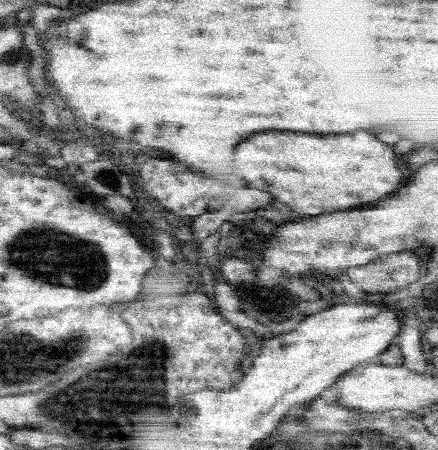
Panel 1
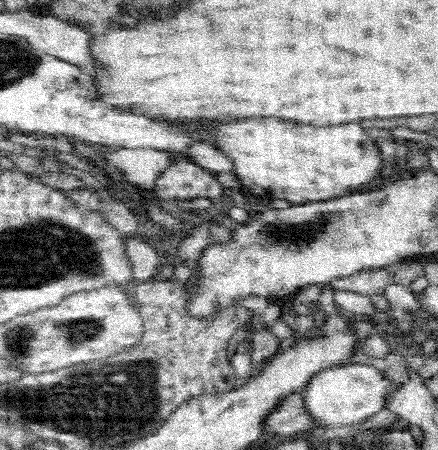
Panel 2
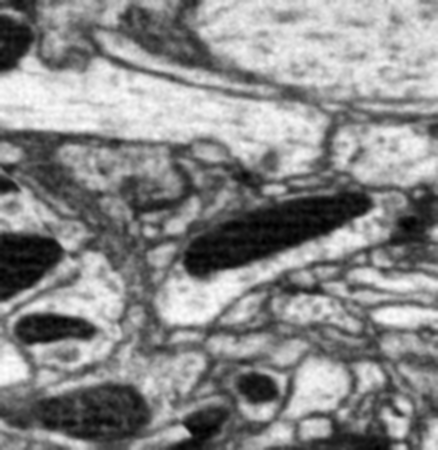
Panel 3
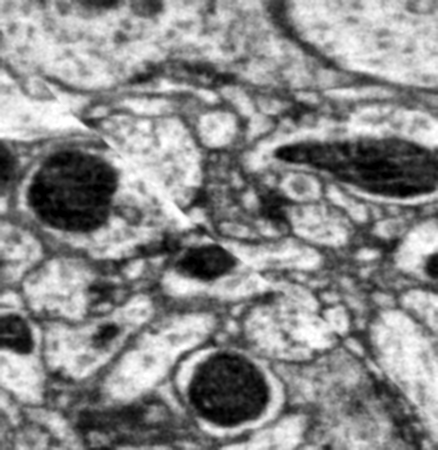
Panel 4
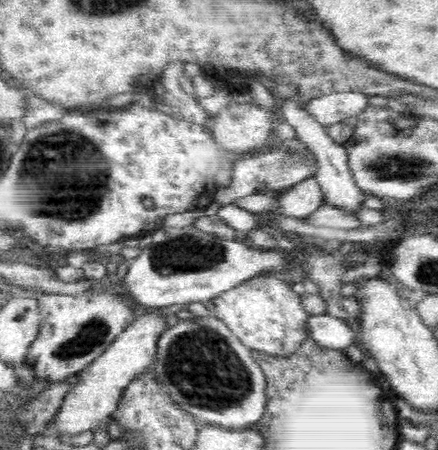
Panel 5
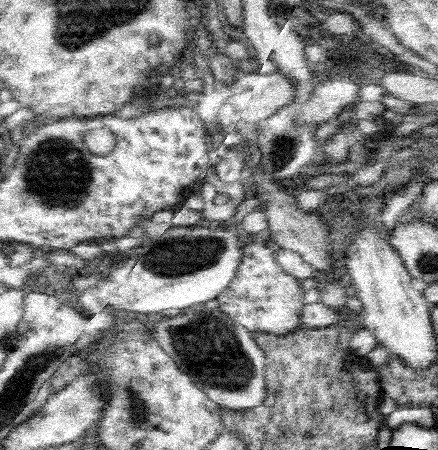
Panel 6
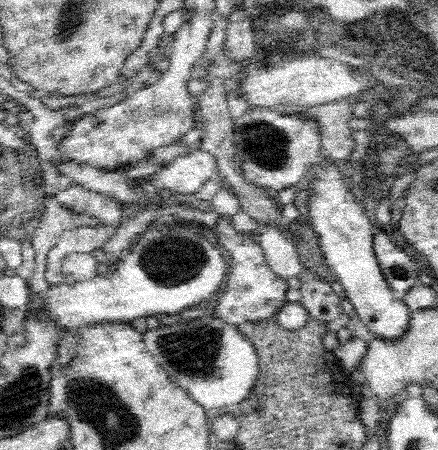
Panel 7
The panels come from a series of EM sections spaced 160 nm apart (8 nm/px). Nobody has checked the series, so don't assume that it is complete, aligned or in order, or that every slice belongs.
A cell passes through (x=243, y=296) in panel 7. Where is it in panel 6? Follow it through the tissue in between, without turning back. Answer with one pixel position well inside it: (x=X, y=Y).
(x=263, y=298)

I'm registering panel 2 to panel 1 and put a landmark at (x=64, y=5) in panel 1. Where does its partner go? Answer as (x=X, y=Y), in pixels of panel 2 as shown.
(x=58, y=15)

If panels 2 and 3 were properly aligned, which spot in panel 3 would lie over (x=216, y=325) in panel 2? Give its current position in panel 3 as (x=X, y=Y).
(x=203, y=318)

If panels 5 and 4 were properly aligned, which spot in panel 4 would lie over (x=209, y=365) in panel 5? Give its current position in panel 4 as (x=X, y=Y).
(x=223, y=376)

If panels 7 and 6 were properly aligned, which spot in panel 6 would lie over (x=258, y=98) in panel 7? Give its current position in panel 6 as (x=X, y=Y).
(x=262, y=94)

